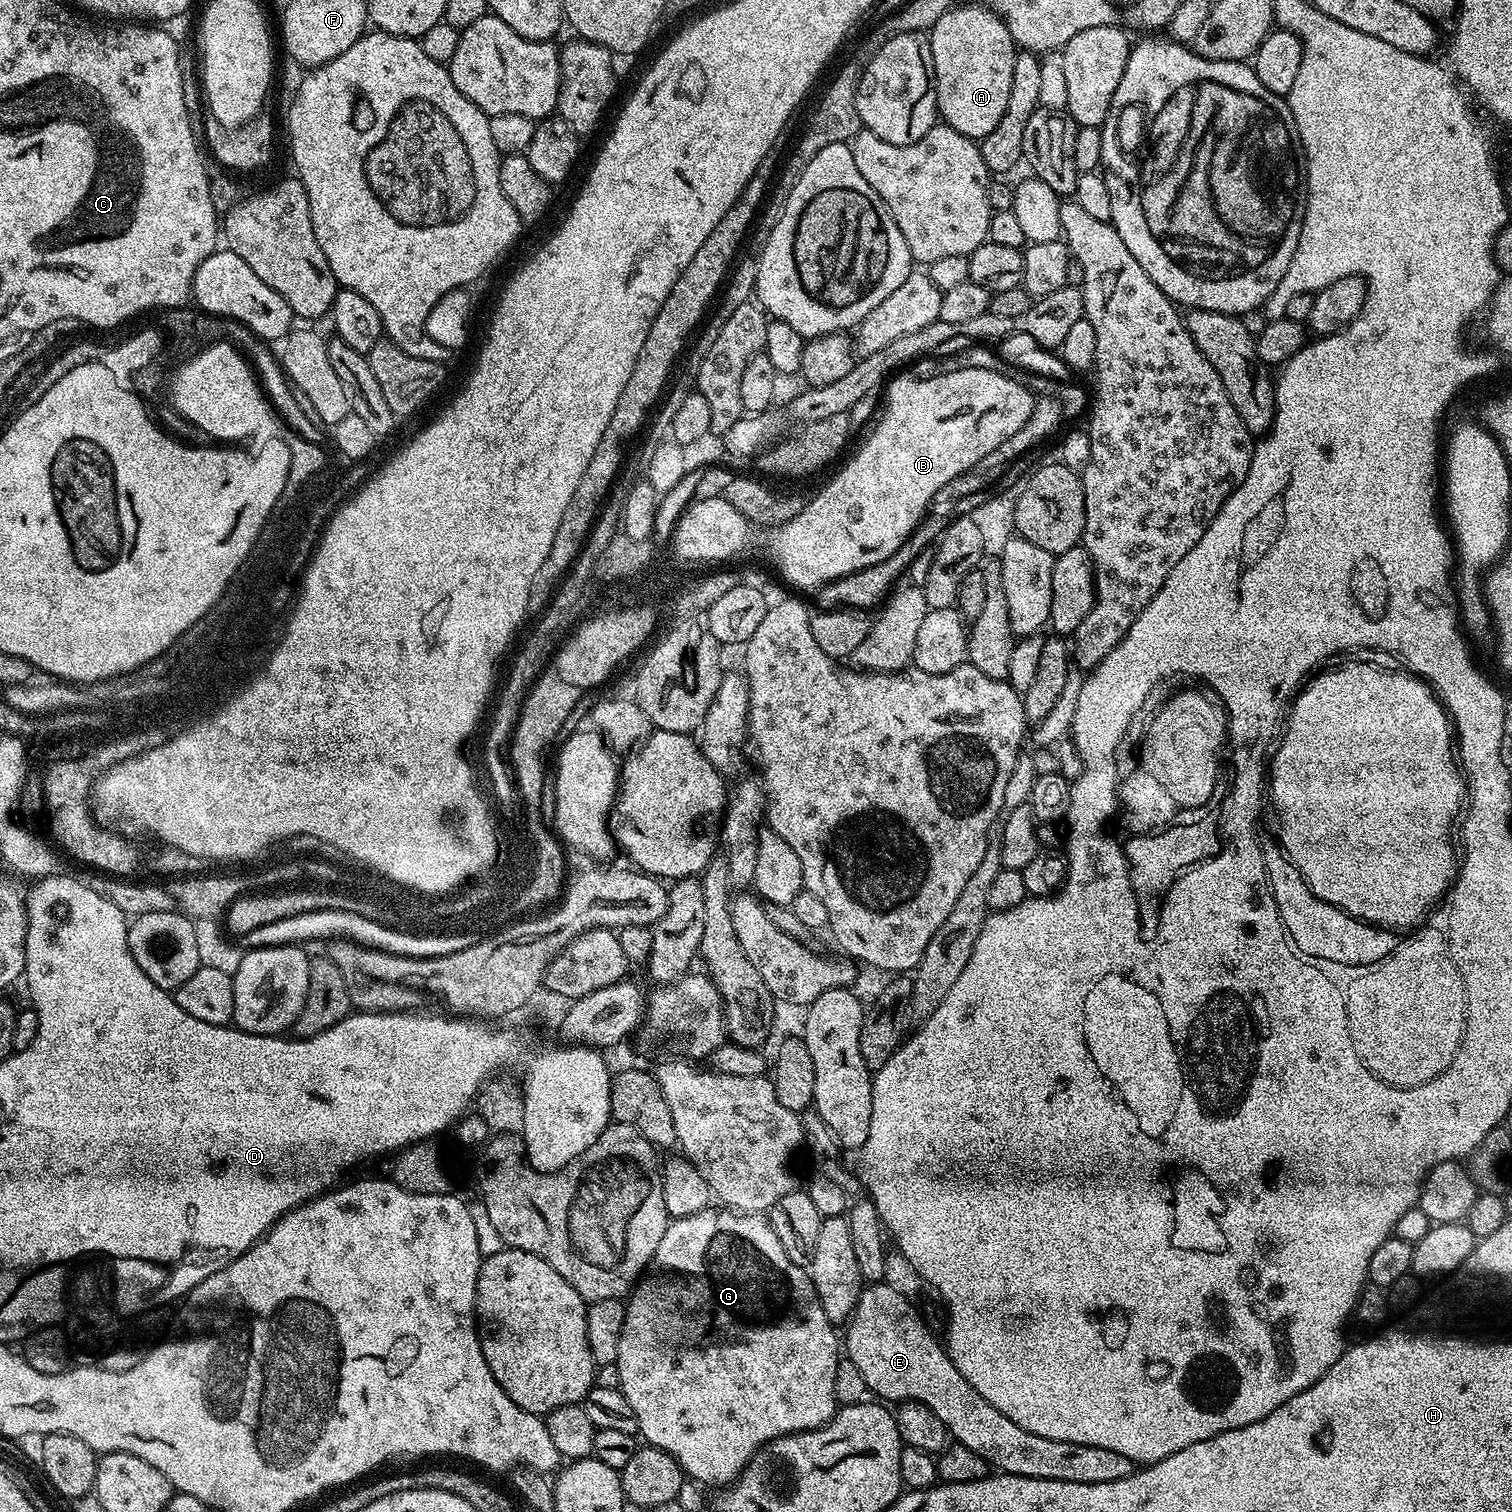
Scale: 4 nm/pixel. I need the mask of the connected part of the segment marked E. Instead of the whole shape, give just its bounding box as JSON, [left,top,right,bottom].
[842,1282,1134,1484]

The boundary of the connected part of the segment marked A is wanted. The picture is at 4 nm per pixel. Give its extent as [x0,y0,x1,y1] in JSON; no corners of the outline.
[927,7,1016,142]

